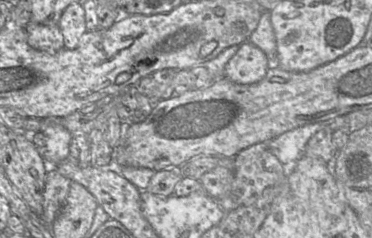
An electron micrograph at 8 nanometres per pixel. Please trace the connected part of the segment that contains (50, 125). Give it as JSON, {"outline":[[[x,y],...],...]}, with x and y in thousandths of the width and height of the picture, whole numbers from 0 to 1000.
{"outline":[[[118,496],[124,538],[121,613],[108,630],[118,676],[132,697],[151,697],[185,664],[191,559],[161,517],[161,496]]]}

